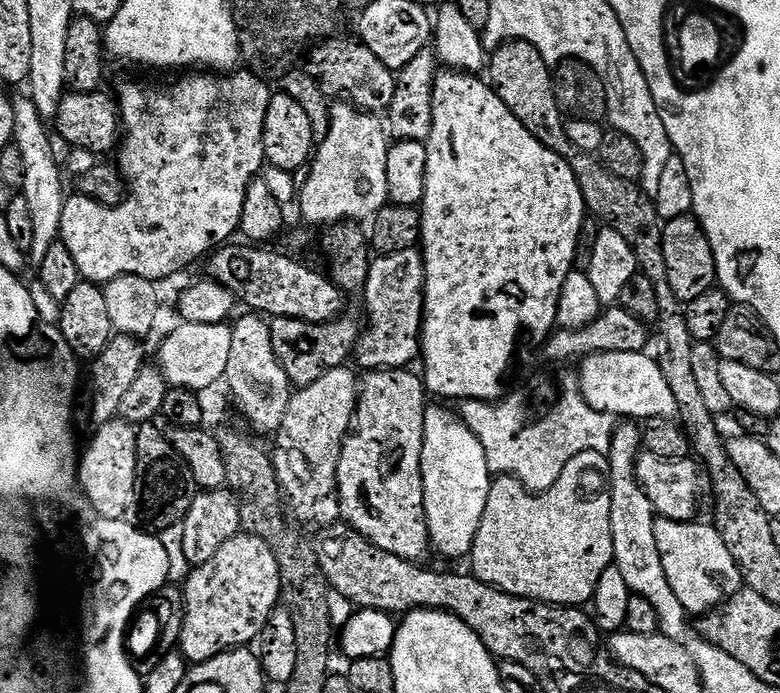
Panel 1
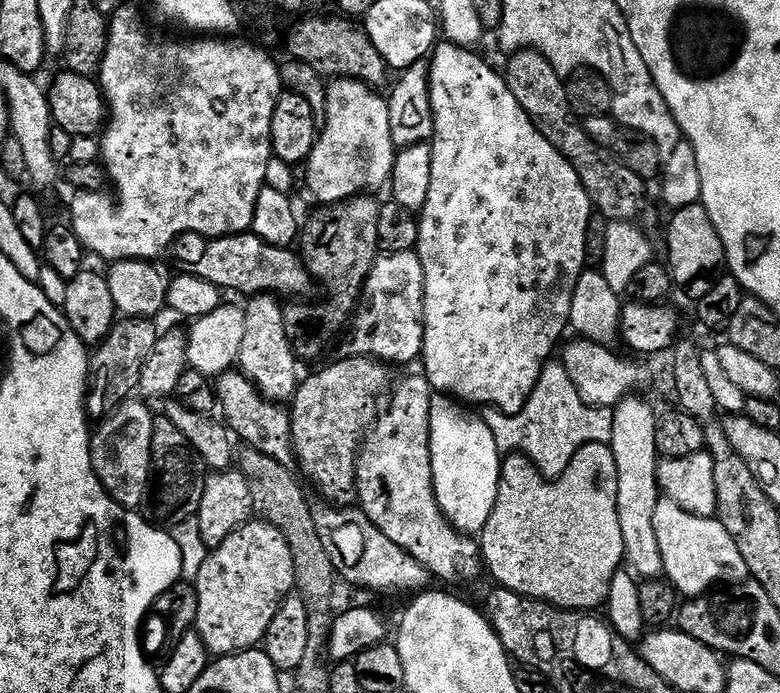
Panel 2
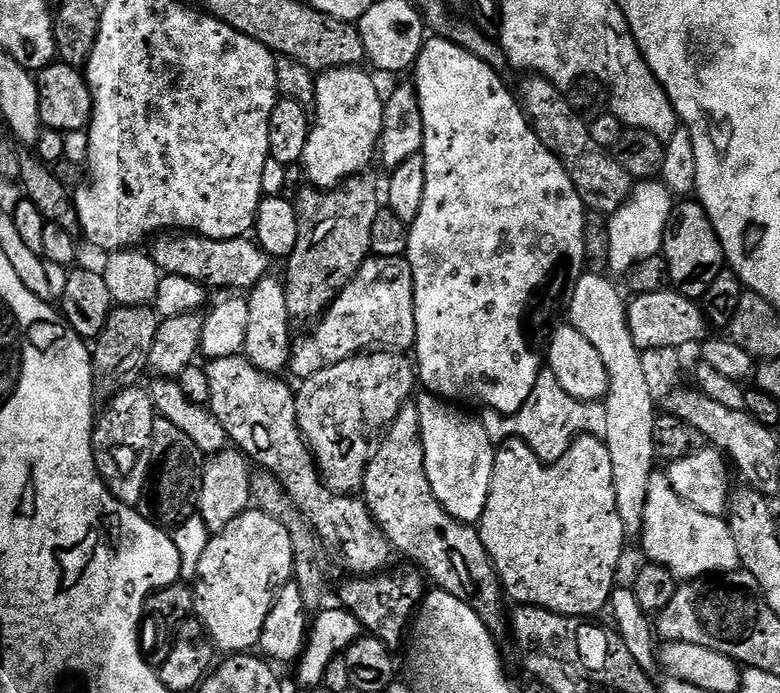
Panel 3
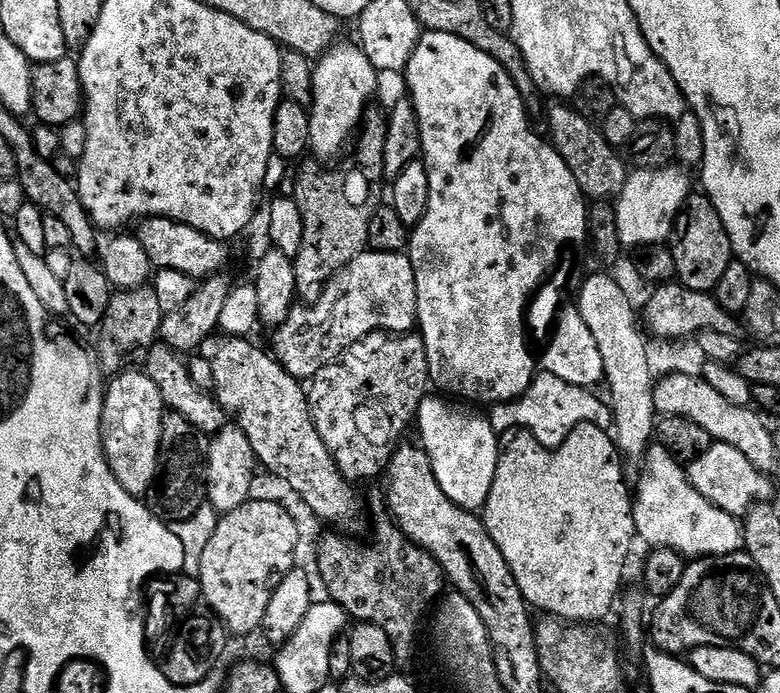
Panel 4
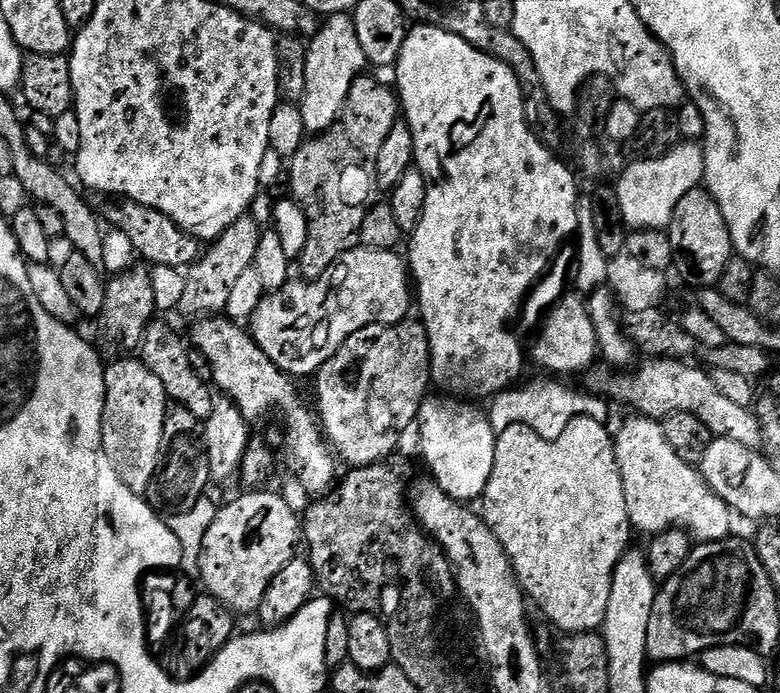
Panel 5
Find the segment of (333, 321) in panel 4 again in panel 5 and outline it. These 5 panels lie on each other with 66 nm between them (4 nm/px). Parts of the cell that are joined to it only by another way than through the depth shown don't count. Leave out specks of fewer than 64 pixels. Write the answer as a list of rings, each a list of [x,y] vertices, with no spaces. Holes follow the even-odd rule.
[[[359,246],[351,249],[348,253],[342,254],[333,267],[328,267],[324,273],[311,282],[304,278],[297,278],[298,280],[296,278],[289,279],[283,288],[265,295],[264,299],[260,301],[258,310],[250,321],[250,335],[252,339],[256,341],[257,346],[266,354],[266,358],[273,360],[289,376],[293,378],[299,378],[299,376],[308,376],[308,378],[315,377],[316,373],[320,371],[321,366],[330,358],[334,358],[334,354],[338,354],[338,350],[346,342],[346,338],[350,338],[350,334],[354,334],[363,328],[368,328],[371,324],[386,324],[391,326],[409,319],[411,312],[408,311],[411,308],[413,311],[414,308],[414,288],[410,283],[409,265],[406,263],[405,257],[401,253],[399,256],[398,253],[399,251],[389,250],[387,248],[366,248]]]

